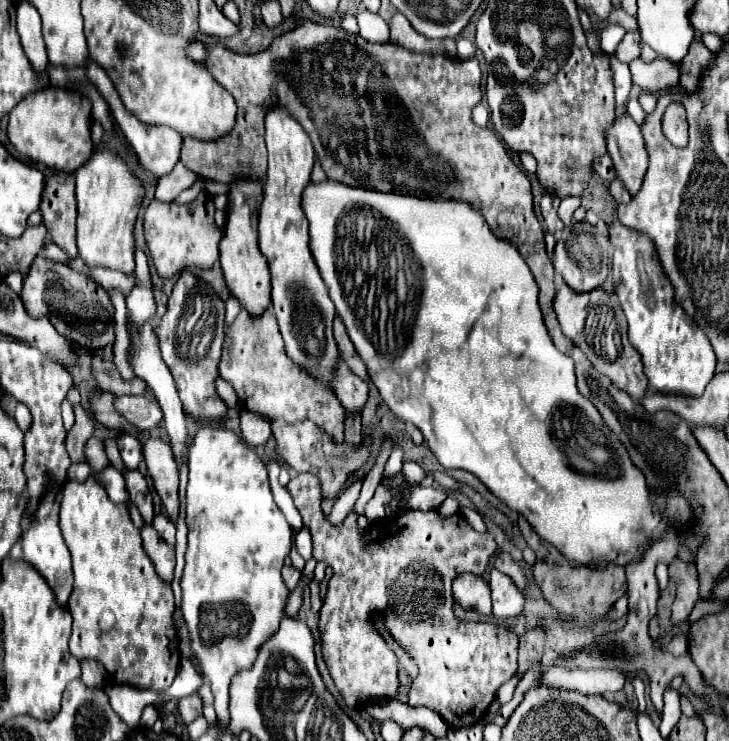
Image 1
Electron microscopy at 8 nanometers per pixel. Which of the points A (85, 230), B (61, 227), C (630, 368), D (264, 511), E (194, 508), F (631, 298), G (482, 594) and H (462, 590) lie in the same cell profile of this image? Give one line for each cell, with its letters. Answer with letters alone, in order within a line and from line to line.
A
B
C
D E
F
G H

